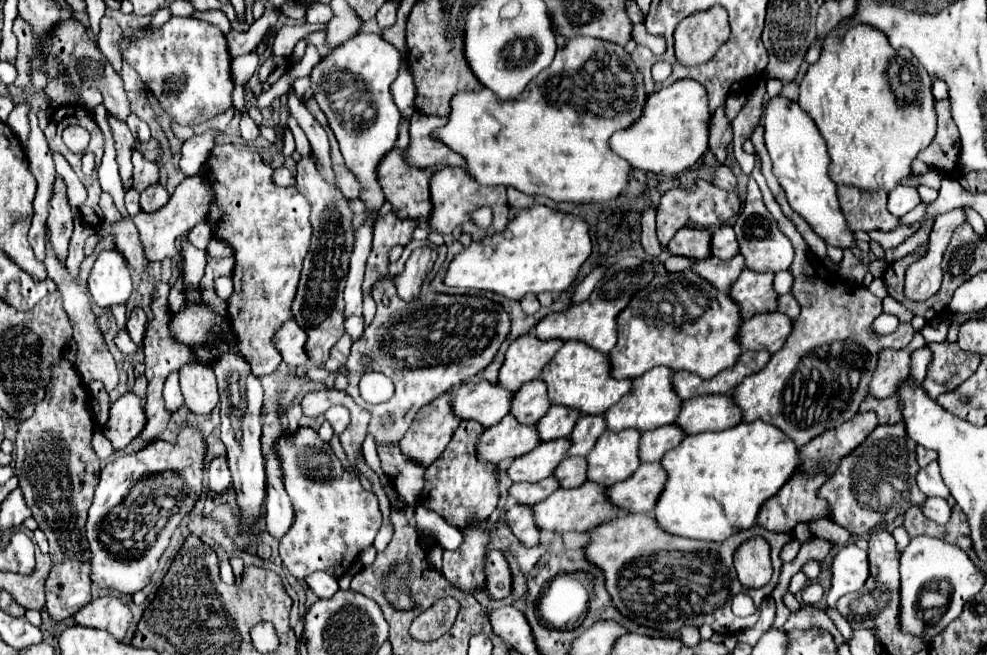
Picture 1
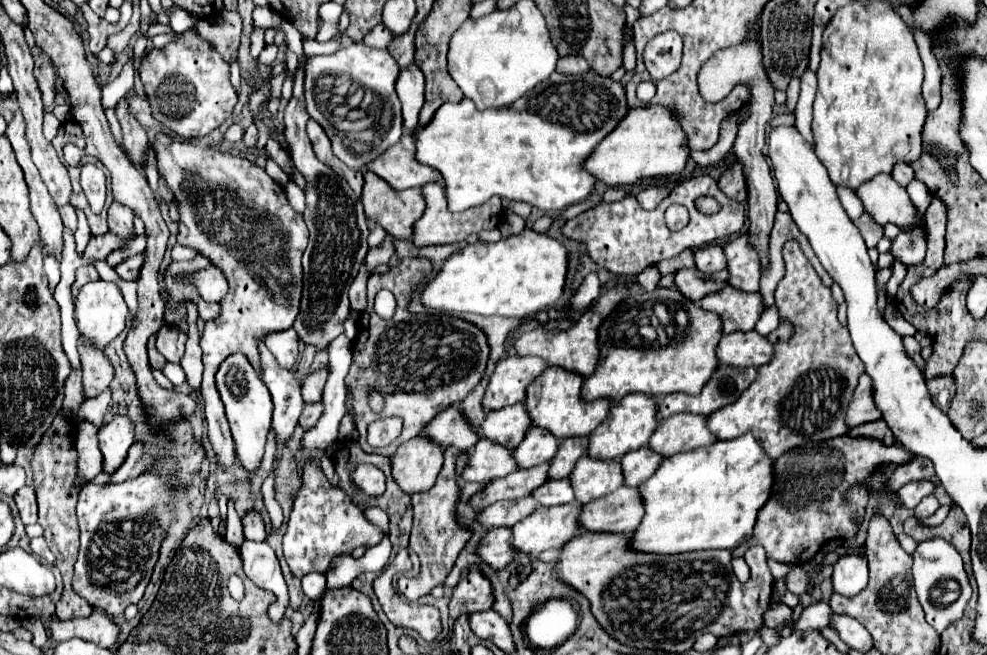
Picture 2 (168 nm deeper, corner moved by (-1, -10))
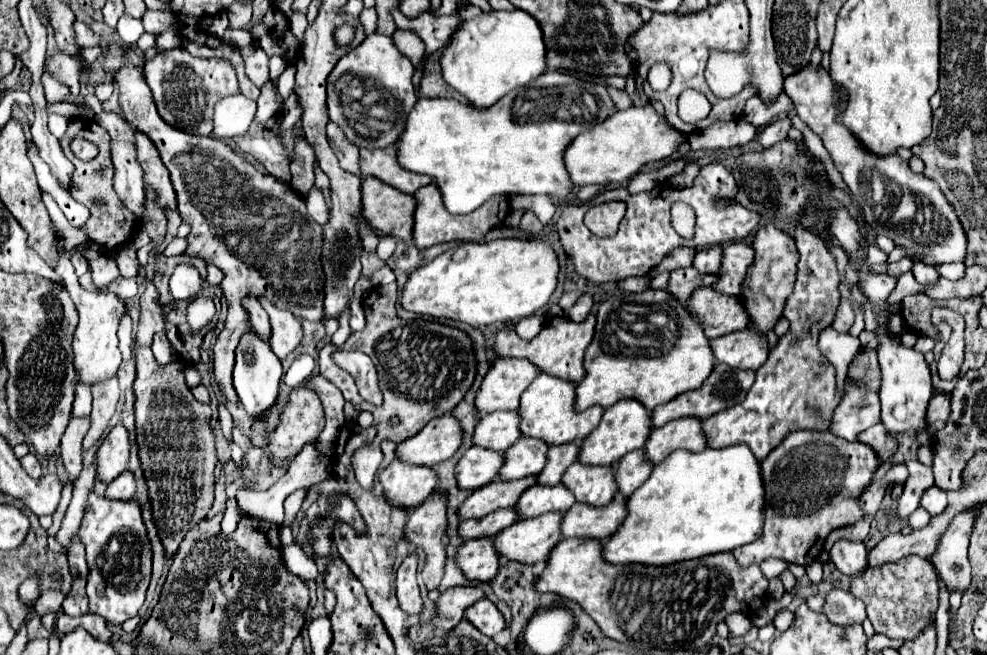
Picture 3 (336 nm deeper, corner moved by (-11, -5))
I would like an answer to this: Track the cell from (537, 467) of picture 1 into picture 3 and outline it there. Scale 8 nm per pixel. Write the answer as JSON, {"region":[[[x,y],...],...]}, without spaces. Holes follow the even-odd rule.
{"region":[[[527,476],[525,480],[493,480],[483,488],[477,488],[459,508],[459,518],[483,518],[497,508],[509,508],[517,504],[525,488],[531,488],[537,476]]]}

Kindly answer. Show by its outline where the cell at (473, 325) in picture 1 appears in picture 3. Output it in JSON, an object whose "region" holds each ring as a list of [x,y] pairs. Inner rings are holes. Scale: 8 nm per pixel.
{"region":[[[397,282],[371,288],[367,298],[363,300],[367,326],[361,332],[353,332],[343,346],[327,344],[319,350],[321,374],[343,392],[347,402],[357,402],[359,410],[369,410],[375,416],[373,426],[377,428],[377,438],[369,446],[359,448],[353,454],[353,470],[361,488],[373,486],[379,464],[383,460],[383,452],[377,442],[387,438],[399,444],[415,436],[431,418],[451,412],[463,400],[477,374],[477,358],[469,334],[441,322],[429,322],[429,320],[407,322],[399,318],[395,302],[397,302]],[[337,350],[361,350],[373,360],[379,372],[379,386],[383,392],[381,408],[365,402],[359,396],[355,382],[345,378],[345,370],[333,362],[333,352]],[[391,416],[399,416],[401,424],[391,428],[389,426]]]}

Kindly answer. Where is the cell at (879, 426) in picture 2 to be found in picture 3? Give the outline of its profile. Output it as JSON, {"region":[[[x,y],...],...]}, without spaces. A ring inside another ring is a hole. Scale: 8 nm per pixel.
{"region":[[[875,424],[875,426],[867,428],[865,432],[859,434],[857,440],[863,442],[863,444],[873,446],[873,450],[877,452],[877,456],[879,456],[881,460],[887,460],[887,458],[893,456],[893,446],[895,446],[895,450],[897,450],[897,440],[885,430],[883,424]]]}

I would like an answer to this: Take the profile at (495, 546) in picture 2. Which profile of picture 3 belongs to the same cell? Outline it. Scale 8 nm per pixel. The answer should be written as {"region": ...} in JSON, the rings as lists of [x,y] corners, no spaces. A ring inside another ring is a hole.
{"region":[[[493,538],[467,540],[457,552],[457,564],[471,582],[491,580],[499,572],[499,558]]]}

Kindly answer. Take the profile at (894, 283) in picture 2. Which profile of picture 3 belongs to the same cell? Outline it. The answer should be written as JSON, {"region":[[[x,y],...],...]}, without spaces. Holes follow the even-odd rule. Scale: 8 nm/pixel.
{"region":[[[915,262],[911,272],[913,272],[913,276],[915,276],[921,284],[931,284],[931,282],[935,282],[935,280],[939,278],[937,270],[935,270],[933,266],[929,266],[929,264],[923,264],[923,262]]]}

